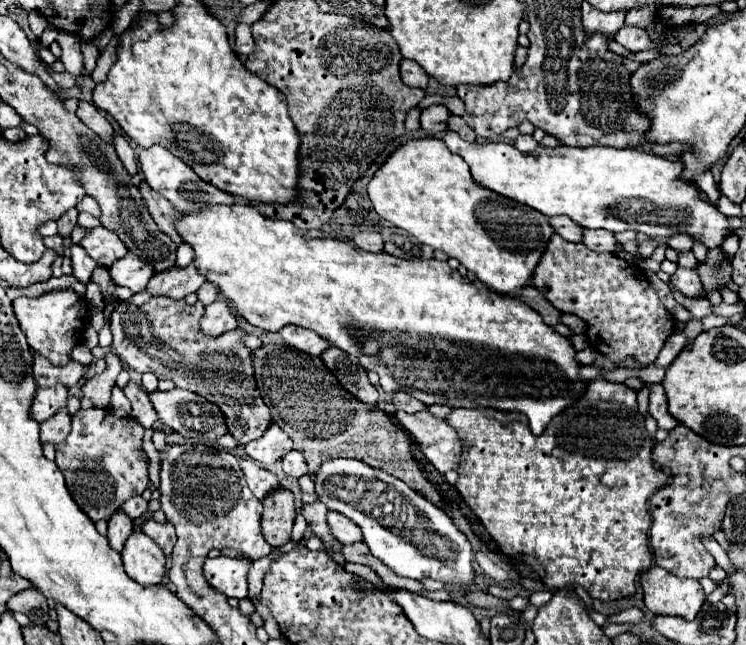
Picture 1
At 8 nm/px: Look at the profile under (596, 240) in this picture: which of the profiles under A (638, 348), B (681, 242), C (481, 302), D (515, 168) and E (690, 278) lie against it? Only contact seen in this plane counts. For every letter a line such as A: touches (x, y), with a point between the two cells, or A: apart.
A: touches (596, 251)
B: apart
C: apart
D: touches (598, 228)
E: apart

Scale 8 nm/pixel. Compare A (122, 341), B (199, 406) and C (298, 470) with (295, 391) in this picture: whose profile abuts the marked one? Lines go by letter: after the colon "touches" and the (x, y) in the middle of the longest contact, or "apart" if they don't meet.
A: touches (257, 388)
B: apart
C: touches (304, 459)

